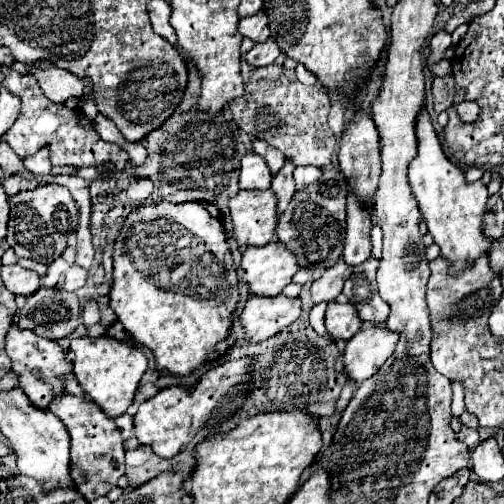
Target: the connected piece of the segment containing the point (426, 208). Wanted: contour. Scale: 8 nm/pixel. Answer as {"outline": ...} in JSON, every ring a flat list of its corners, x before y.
{"outline":[[425,105,417,117,415,133,417,133,417,157,409,165,409,183,419,203,421,215,429,227,429,233,441,247,441,255,451,263,451,275,457,275,469,269,477,257,487,255,491,247,491,239,487,239,481,231,485,203,489,197,487,185,483,181,467,183,463,169,447,159,437,139,437,133,431,125]]}

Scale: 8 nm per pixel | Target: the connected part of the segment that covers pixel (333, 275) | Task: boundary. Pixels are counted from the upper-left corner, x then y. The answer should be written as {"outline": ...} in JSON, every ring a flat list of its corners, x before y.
{"outline":[[337,261,331,269,327,269,317,281,311,285,311,295,315,303,329,303,333,301,341,291,345,279,351,275,351,267,345,261]]}

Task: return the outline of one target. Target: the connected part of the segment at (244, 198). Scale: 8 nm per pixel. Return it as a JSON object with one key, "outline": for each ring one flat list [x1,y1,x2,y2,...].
{"outline":[[271,189,239,191,229,199,235,241,239,245,267,245,275,237,277,201]]}

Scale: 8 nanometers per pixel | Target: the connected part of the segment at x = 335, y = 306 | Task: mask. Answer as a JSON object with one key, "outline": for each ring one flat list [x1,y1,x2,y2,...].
{"outline":[[329,303,327,313,325,313,325,327,327,333,335,339,345,339,349,341,359,329,361,329,361,319,357,311,353,309,351,303,339,305,339,303]]}

